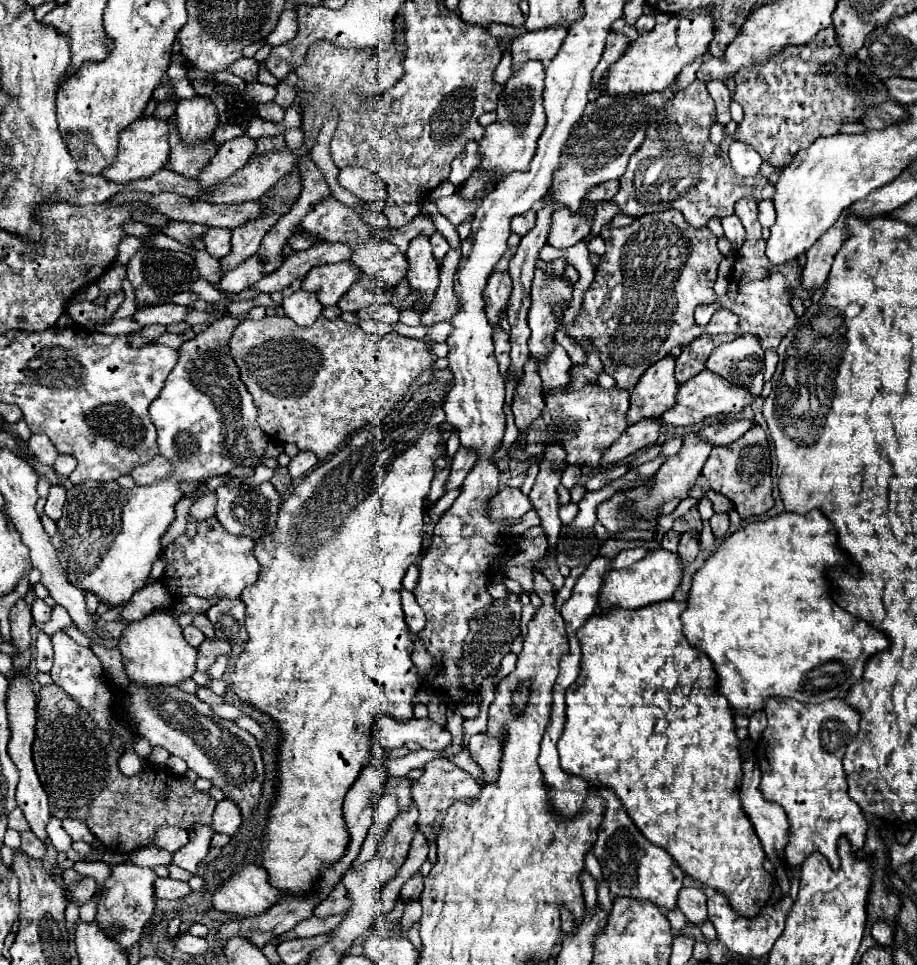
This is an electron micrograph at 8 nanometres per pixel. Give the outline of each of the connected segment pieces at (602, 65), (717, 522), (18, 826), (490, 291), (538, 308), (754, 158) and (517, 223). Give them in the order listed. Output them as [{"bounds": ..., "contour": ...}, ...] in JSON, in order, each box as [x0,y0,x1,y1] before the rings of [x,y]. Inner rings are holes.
[{"bounds":[592,32,630,94],"contour":[[[610,32],[610,34],[608,34],[602,60],[598,62],[598,66],[596,66],[596,70],[594,70],[594,78],[592,78],[592,92],[594,92],[594,94],[600,94],[600,80],[602,80],[604,72],[624,54],[628,42],[630,42],[628,36],[624,36],[624,34],[620,34],[620,32]]]},{"bounds":[710,514,730,538],"contour":[[[714,514],[714,516],[710,518],[710,524],[712,524],[712,532],[714,532],[714,536],[724,538],[724,536],[728,534],[728,526],[730,526],[730,522],[728,522],[728,514]]]},{"bounds":[8,808,30,832],"contour":[[[16,808],[16,810],[8,816],[8,828],[18,830],[18,832],[22,832],[22,830],[30,830],[30,828],[28,828],[28,822],[24,820],[24,814],[20,812],[20,808]]]},{"bounds":[484,272,512,326],"contour":[[[494,272],[488,278],[488,284],[484,288],[484,302],[486,302],[484,310],[486,310],[486,318],[490,320],[490,324],[500,326],[500,318],[508,306],[510,290],[512,290],[512,280],[508,278],[506,272]]]},{"bounds":[528,268,572,362],"contour":[[[540,268],[536,270],[532,284],[532,308],[528,312],[528,324],[532,336],[528,340],[530,352],[538,362],[552,350],[554,332],[556,332],[556,316],[554,302],[572,298],[572,286],[564,280],[564,276],[548,276]]]},{"bounds":[728,142,762,176],"contour":[[[732,142],[728,156],[730,156],[732,168],[734,168],[736,174],[740,174],[740,176],[756,176],[760,172],[762,158],[752,146],[748,146],[744,142]]]},{"bounds":[512,212,536,236],"contour":[[[524,212],[516,218],[512,218],[512,232],[518,236],[524,236],[528,230],[532,230],[536,224],[536,212]]]}]

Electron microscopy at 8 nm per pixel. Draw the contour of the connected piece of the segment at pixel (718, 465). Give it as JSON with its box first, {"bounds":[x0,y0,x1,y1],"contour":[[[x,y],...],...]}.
{"bounds":[702,426,774,520],"contour":[[[754,426],[742,438],[738,438],[728,446],[716,446],[710,458],[706,460],[702,474],[710,482],[710,488],[726,496],[744,520],[764,516],[774,506],[772,476],[770,476],[770,448],[768,448],[766,432],[760,426]]]}

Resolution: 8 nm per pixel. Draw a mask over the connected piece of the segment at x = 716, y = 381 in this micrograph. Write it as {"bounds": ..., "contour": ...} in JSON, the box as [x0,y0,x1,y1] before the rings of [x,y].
{"bounds":[662,370,752,426],"contour":[[[704,370],[698,376],[690,378],[686,384],[680,386],[680,392],[676,396],[676,404],[662,414],[662,420],[666,424],[672,424],[672,426],[692,426],[692,424],[702,422],[708,416],[716,416],[716,414],[738,414],[750,402],[752,402],[752,394],[746,388],[734,386],[728,380],[724,380],[722,376],[714,376],[712,372]]]}

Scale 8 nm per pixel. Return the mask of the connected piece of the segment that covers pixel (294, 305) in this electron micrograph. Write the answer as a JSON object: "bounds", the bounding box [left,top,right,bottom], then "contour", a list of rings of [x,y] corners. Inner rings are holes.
{"bounds":[282,290,322,326],"contour":[[[304,290],[284,298],[282,308],[284,308],[284,314],[290,320],[294,320],[298,326],[312,326],[316,318],[322,314],[322,304],[318,302],[316,294],[304,292]]]}

